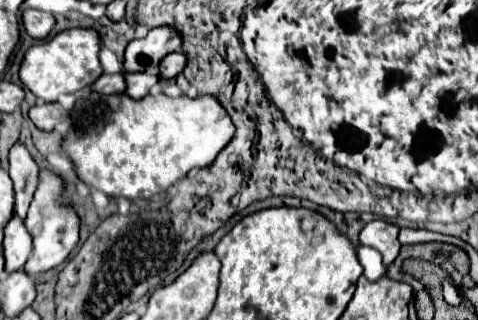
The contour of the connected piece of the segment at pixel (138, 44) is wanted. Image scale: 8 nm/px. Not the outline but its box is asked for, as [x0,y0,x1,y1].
[123,27,183,73]

